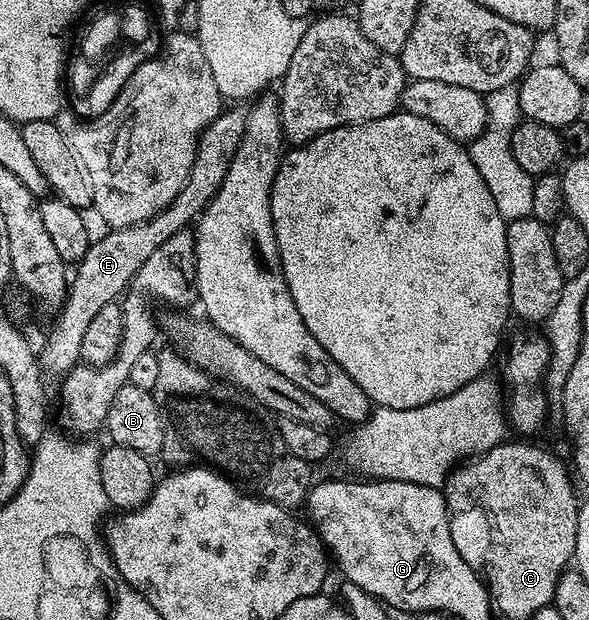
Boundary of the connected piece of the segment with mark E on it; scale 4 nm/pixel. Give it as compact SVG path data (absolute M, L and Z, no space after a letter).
M224 108L203 129L199 136L199 146L193 155L193 167L189 167L187 185L157 215L150 221L142 221L129 227L111 229L104 237L96 236L85 255L74 266L73 278L70 280L67 299L62 309L58 310L55 322L43 341L43 350L38 350L40 370L52 369L58 375L66 375L80 364L81 339L85 335L85 327L101 307L118 302L128 292L129 286L134 282L137 271L141 271L141 263L169 239L169 235L177 235L181 230L188 228L198 218L199 214L207 208L219 193L221 183L229 171L229 163L233 163L233 155L237 155L237 147L247 130L248 110Z

